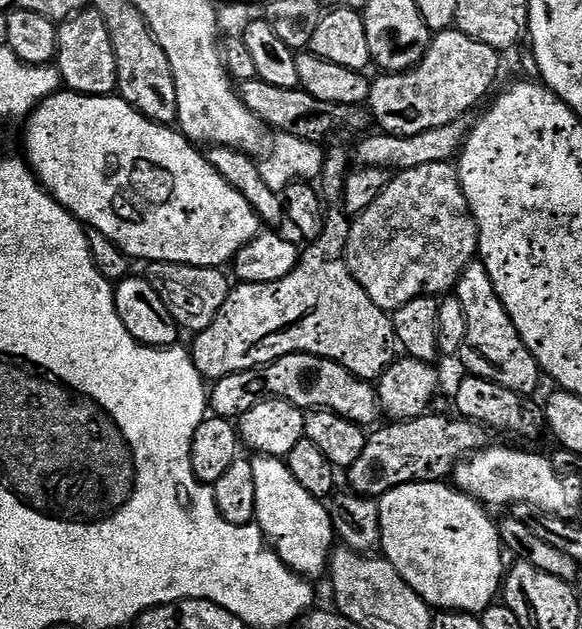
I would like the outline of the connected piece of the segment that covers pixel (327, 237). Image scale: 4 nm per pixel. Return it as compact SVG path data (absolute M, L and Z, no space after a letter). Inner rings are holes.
M331 208L326 214L324 231L320 235L320 239L309 242L301 250L298 258L298 266L294 268L292 275L288 275L284 279L276 279L276 283L252 283L251 285L238 283L231 288L228 299L224 303L224 307L220 307L216 319L206 330L193 338L194 349L192 348L192 356L194 365L200 371L203 379L213 383L219 381L224 375L232 375L236 371L255 369L257 365L267 365L284 355L292 355L293 353L311 353L317 357L332 359L336 363L343 365L348 371L352 371L352 375L356 375L361 381L374 383L384 375L384 371L396 359L396 354L399 352L400 346L396 339L396 331L394 330L394 322L391 314L387 310L376 307L376 303L372 303L372 299L368 299L368 291L364 291L364 287L360 287L360 283L356 283L356 279L348 267L348 263L346 262L346 244L348 243L348 235L350 234L350 223L351 218L341 208Z

